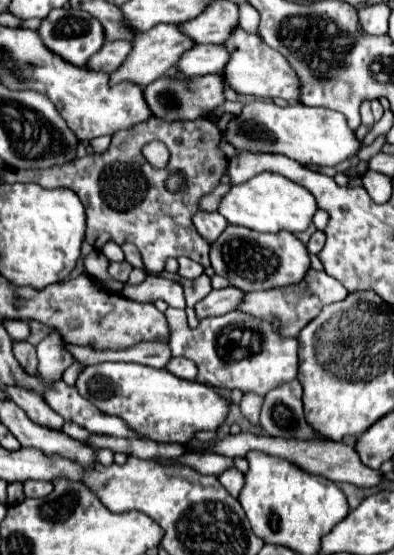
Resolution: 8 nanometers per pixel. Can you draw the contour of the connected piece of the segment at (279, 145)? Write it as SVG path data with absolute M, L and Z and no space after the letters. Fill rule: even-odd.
M258 100L246 104L238 118L228 124L224 140L232 146L254 152L262 150L284 154L304 166L336 166L352 156L358 156L362 150L362 140L358 140L354 130L350 130L346 116L340 112L302 104L288 104L286 108L280 108L274 102Z

